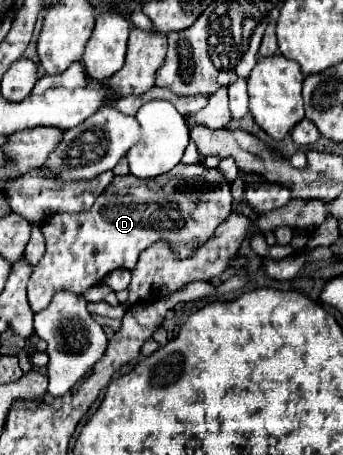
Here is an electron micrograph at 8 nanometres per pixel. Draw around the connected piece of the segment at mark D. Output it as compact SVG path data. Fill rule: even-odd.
M202 163L178 165L176 175L164 173L156 177L156 183L162 183L162 187L144 187L142 183L148 179L138 179L134 175L116 177L116 183L120 181L126 185L110 185L90 211L72 215L56 213L42 225L46 253L34 267L28 281L28 301L34 313L46 309L58 291L82 295L114 269L124 267L132 271L140 253L158 241L166 241L170 247L174 247L174 255L180 259L190 257L192 253L186 249L186 243L196 241L198 247L202 247L218 225L222 225L232 213L232 183L218 167L210 169ZM180 167L188 169L182 171Z

